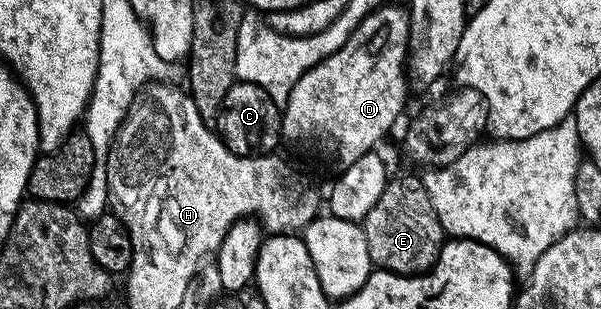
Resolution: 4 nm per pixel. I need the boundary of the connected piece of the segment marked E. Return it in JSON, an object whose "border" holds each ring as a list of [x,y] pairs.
{"border":[[[422,176],[395,177],[387,182],[381,199],[373,203],[369,215],[362,221],[365,243],[369,243],[369,259],[372,266],[387,269],[391,273],[418,275],[426,273],[439,257],[445,240],[437,211],[429,203],[429,191],[425,191]]]}

